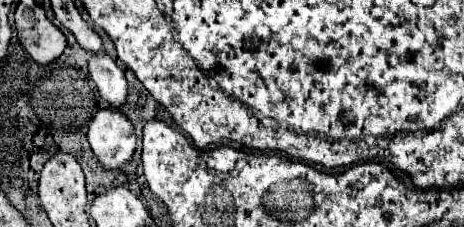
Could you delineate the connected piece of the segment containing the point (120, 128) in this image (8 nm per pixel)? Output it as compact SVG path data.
M102 108L88 126L88 142L106 170L128 162L136 150L136 132L128 116L114 108Z

